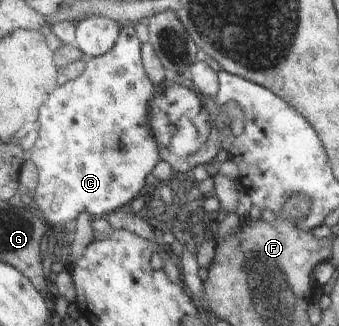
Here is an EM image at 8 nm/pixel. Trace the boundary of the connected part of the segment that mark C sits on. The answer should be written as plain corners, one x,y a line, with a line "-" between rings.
124,24
124,28
120,29
116,43
104,55
98,57
85,58
85,66
83,72
72,81
67,81
63,85
59,85
42,106
39,122
36,123
39,129
37,142
32,149
32,159
37,163
40,170
40,185
35,193
35,207
41,216
53,226
63,226
71,220
76,220
78,214
88,212
92,218
105,218
105,214
121,209
127,202
131,202
139,190
145,186
145,178
147,174
153,170
153,166
162,160
159,149
160,144
155,140
152,126
150,125
150,103
153,100
153,84
149,74
145,74
145,65
141,62
141,42
135,36
133,24

